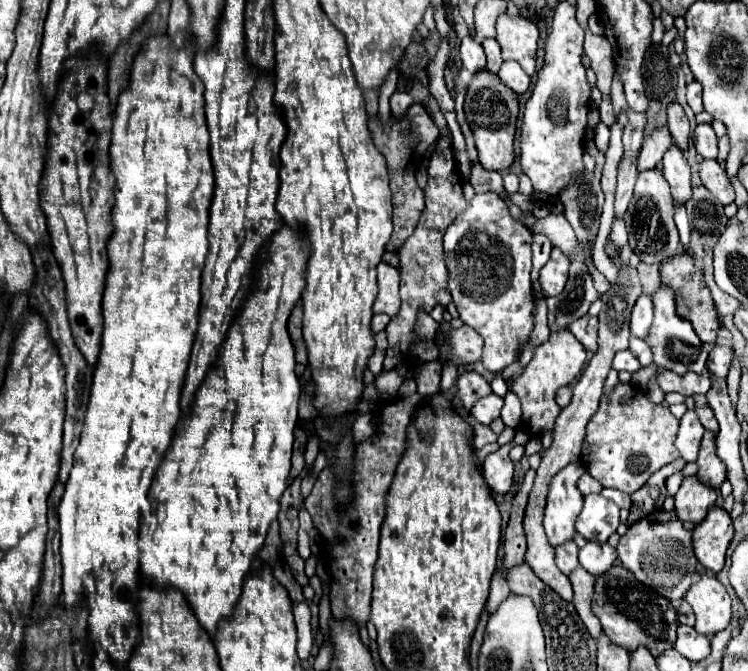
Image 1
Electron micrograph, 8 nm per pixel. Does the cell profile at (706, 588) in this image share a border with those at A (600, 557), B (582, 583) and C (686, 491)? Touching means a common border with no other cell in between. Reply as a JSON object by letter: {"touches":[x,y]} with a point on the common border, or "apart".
{"A":"apart","B":"apart","C":"apart"}

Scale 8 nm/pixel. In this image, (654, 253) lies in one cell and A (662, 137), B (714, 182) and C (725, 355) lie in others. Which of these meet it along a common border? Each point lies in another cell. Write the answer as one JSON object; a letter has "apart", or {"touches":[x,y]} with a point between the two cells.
{"A":{"touches":[646,170]},"B":"apart","C":"apart"}

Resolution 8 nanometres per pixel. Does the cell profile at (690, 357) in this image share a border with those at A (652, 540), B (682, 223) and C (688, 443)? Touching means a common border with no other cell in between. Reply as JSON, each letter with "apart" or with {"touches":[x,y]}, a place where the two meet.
{"A":"apart","B":"apart","C":"apart"}

